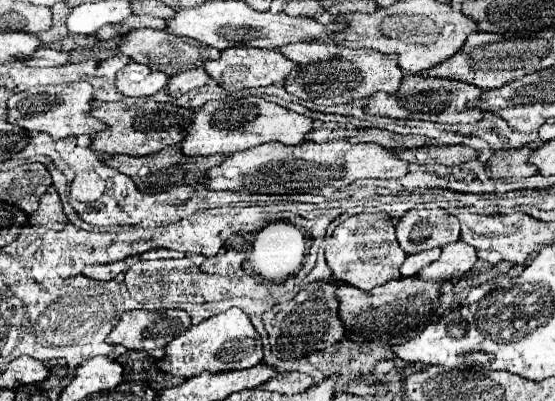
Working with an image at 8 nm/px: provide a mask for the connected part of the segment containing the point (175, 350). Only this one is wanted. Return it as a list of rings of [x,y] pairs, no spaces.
[[[231,307],[225,313],[213,315],[193,325],[189,331],[181,333],[179,337],[175,337],[167,345],[167,357],[159,361],[159,369],[189,379],[203,371],[219,373],[229,369],[247,369],[247,367],[255,367],[261,361],[263,361],[263,343],[259,333],[255,331],[253,323],[239,307]]]

